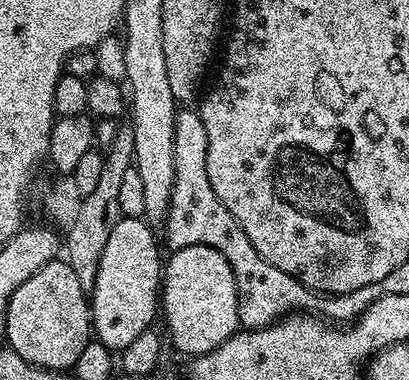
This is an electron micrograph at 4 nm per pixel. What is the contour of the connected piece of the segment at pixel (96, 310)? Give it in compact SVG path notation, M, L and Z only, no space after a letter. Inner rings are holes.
M121 216L110 231L110 240L102 251L102 263L98 263L98 275L90 286L90 316L95 340L103 343L105 349L119 351L130 347L138 335L153 328L152 320L158 317L158 294L162 289L162 256L156 246L153 226L138 217Z

